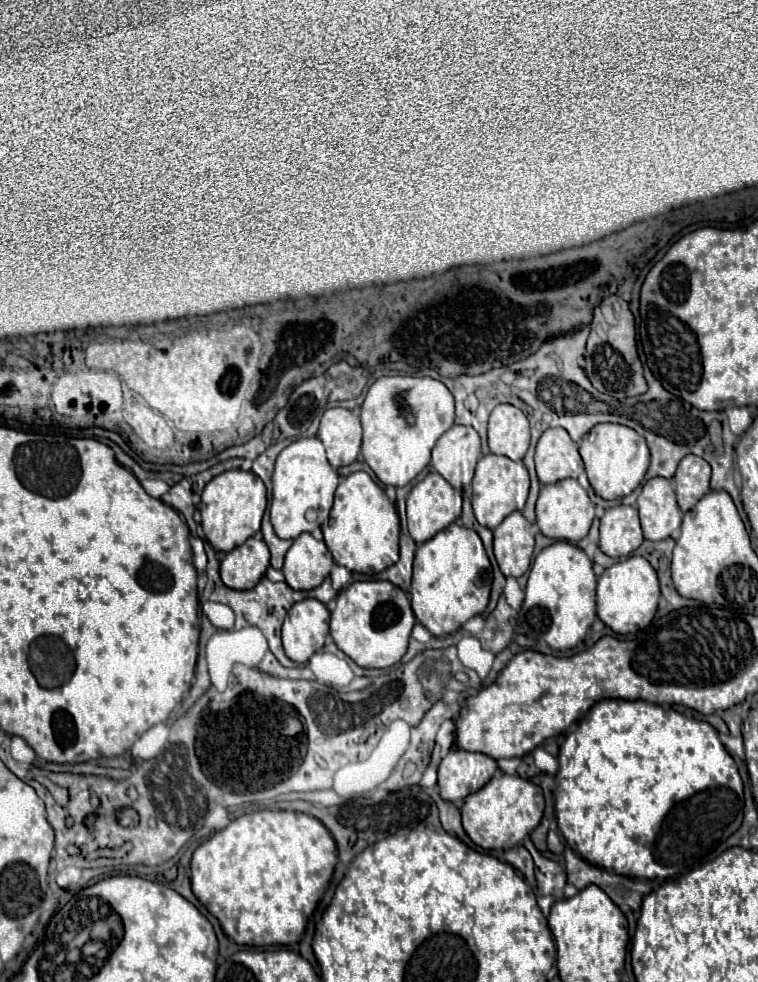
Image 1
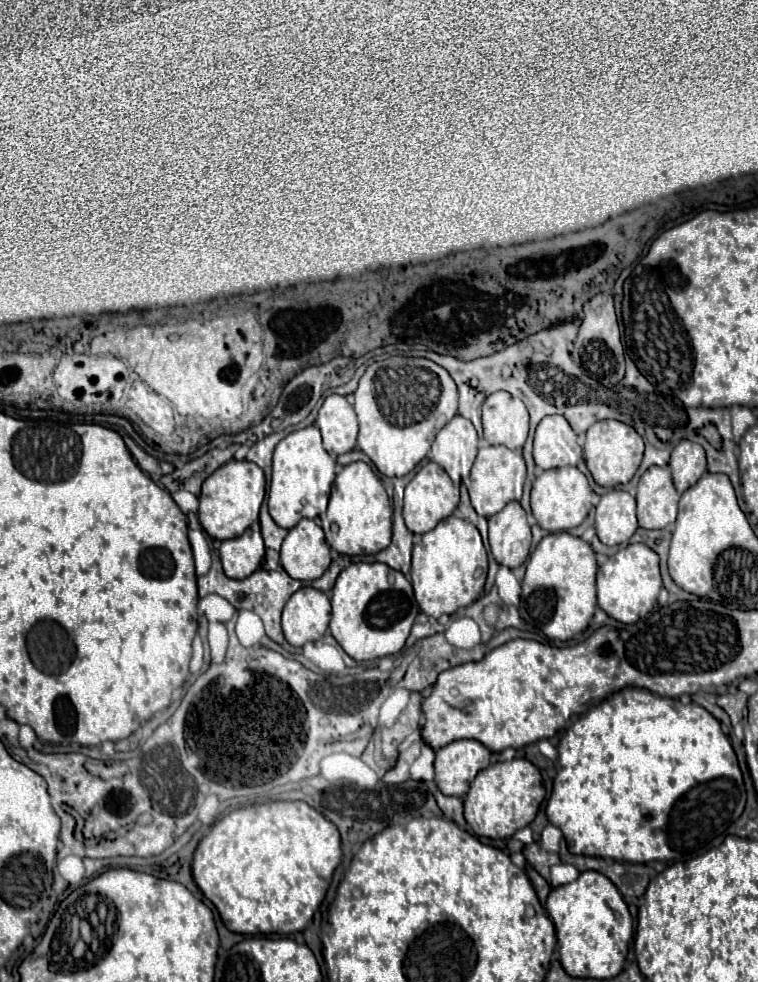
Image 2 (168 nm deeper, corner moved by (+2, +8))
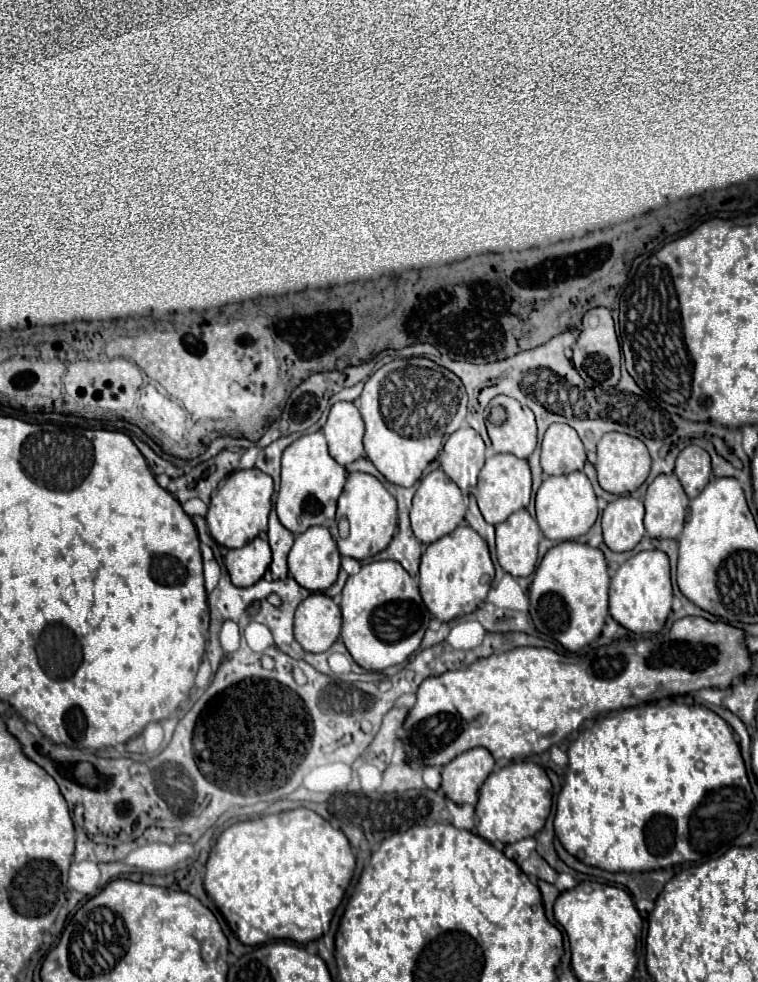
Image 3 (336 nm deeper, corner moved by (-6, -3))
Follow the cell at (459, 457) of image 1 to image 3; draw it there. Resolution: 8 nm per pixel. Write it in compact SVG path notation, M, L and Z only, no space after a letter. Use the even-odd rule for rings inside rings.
M471 427L457 429L445 443L439 457L441 469L457 483L463 495L469 495L477 484L477 477L485 463L485 443Z

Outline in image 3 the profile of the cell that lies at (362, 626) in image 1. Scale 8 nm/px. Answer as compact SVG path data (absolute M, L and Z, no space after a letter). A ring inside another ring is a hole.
M373 561L363 565L357 575L349 575L339 605L343 611L341 639L355 663L367 671L383 671L403 663L419 649L431 621L417 581L397 561Z

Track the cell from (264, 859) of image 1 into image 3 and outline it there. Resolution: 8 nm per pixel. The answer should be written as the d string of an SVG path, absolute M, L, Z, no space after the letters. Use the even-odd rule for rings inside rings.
M293 809L227 827L209 853L205 891L243 945L259 945L273 939L289 939L305 945L328 932L331 917L349 887L353 871L355 855L343 831L331 827L329 821L311 809Z

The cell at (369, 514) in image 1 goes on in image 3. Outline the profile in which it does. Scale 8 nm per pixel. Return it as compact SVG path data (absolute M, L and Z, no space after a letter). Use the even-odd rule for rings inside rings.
M349 473L345 489L337 503L336 521L341 517L347 517L351 531L345 539L333 533L333 539L337 541L341 555L363 561L367 557L381 553L393 539L397 529L397 503L395 503L395 497L381 485L377 477L369 473Z

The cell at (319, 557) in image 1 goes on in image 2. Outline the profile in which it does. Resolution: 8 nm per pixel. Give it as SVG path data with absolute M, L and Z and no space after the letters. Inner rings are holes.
M303 518L289 530L281 546L280 565L291 578L301 582L317 580L331 562L331 548L313 520Z

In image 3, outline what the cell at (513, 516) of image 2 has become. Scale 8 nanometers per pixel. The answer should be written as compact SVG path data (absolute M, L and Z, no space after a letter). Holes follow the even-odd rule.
M521 509L495 525L497 533L497 561L503 571L513 577L529 577L537 567L537 545L541 529L537 521Z

